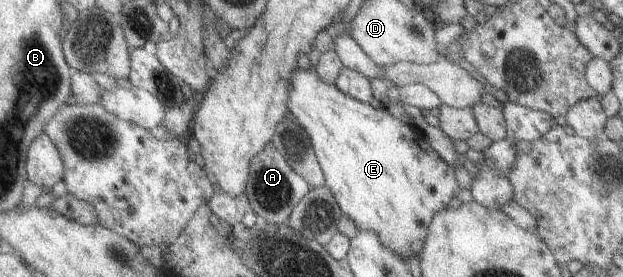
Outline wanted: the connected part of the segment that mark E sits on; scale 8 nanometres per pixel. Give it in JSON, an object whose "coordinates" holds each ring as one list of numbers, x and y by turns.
{"coordinates":[[316,68,294,71,288,106,312,140,326,186,331,189,344,214,352,218,360,229,378,234,387,248,405,260,419,256,424,250,433,218,456,204,456,196,462,189,455,170,431,148,423,131,411,122,401,122,384,107,373,108,371,104,341,92,337,85,322,79]]}

